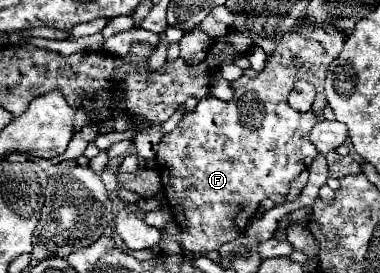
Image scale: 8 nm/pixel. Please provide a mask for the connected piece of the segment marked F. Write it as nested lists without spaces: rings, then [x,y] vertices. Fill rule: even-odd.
[[[302,23],[298,27],[292,27],[288,33],[284,33],[260,73],[254,77],[242,75],[240,79],[232,81],[234,99],[200,99],[196,109],[186,113],[178,121],[176,129],[162,137],[156,151],[156,169],[162,177],[172,217],[182,231],[180,241],[184,249],[204,255],[208,251],[218,251],[224,243],[236,239],[240,233],[244,233],[252,215],[258,211],[258,205],[264,199],[272,199],[274,195],[288,195],[292,181],[316,159],[318,151],[310,141],[310,131],[318,121],[324,119],[322,109],[328,105],[328,99],[324,95],[326,71],[328,65],[340,55],[344,41],[346,35],[340,33],[334,23]],[[304,75],[310,77],[316,87],[314,107],[308,113],[300,113],[288,105],[288,95],[294,83],[298,79],[304,79]]]

